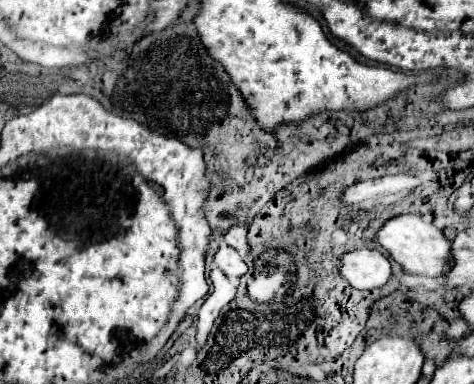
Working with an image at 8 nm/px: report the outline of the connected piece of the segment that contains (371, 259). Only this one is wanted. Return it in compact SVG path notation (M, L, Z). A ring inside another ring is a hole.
M355 249L341 255L341 275L345 281L363 291L383 287L391 277L391 263L377 249Z

